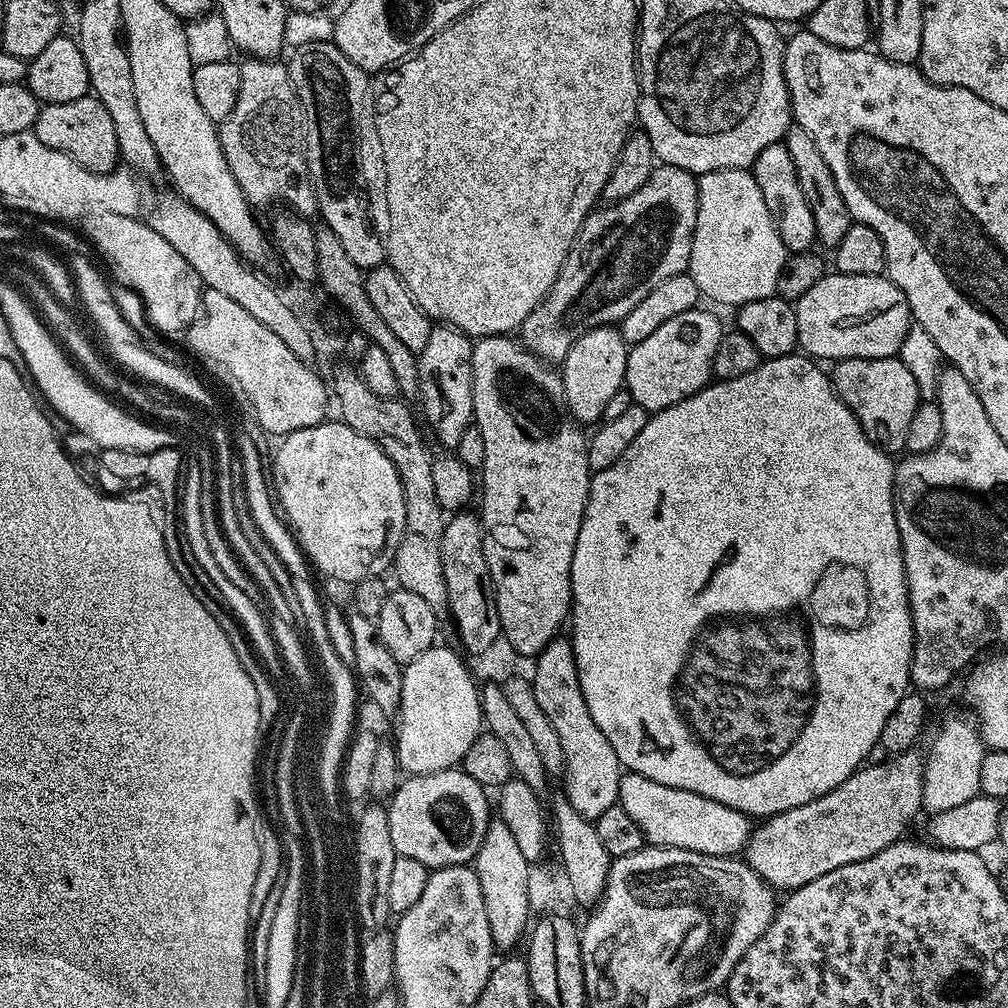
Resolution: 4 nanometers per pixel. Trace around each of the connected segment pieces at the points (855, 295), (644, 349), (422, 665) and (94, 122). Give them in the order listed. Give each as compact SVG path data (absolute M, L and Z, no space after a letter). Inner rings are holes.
M833 271L824 275L811 290L806 290L794 307L798 318L798 345L820 362L896 356L913 323L902 290L884 274L867 276Z
M697 306L686 314L678 314L678 318L670 318L659 330L654 330L650 338L643 342L631 345L628 349L628 361L626 362L626 374L624 383L628 393L632 396L633 404L642 406L649 414L661 412L686 398L690 398L695 392L708 387L713 379L712 363L714 354L718 350L718 342L722 335L720 320L712 312L703 312L703 307Z
M434 646L426 650L426 654L418 654L414 662L403 665L402 698L394 716L396 719L394 743L399 767L413 776L457 767L463 761L466 750L474 746L474 738L478 738L482 731L478 683L476 684L475 678L468 673L463 660L465 657L455 647L454 649L440 647Z
M89 94L74 98L74 102L58 102L41 107L35 126L36 137L46 142L50 150L70 154L74 162L86 166L91 172L112 172L121 163L118 134L114 134L114 122L106 106Z

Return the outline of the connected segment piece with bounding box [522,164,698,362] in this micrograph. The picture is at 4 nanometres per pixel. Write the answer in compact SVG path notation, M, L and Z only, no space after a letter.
M660 164L653 168L650 178L646 178L646 182L642 182L634 194L604 206L608 208L600 206L589 212L554 286L523 322L524 347L542 360L562 362L570 346L574 346L582 334L595 328L619 325L620 320L626 318L626 314L630 314L630 310L634 310L634 306L638 306L638 302L642 302L650 290L654 290L654 286L666 282L666 278L674 278L674 274L687 272L694 226L698 218L696 182L697 177L691 172L678 166Z

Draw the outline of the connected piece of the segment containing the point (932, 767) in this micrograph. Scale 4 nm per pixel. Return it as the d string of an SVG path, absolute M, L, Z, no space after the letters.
M960 716L950 717L933 738L932 745L926 748L922 786L922 808L925 813L951 810L953 806L962 806L962 802L970 802L970 798L980 795L978 774L982 770L986 749L980 739L979 727L971 719L968 720Z

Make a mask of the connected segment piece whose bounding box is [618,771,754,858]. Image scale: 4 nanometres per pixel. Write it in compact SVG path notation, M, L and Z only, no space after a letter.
M625 771L621 775L618 805L638 825L643 839L657 848L677 848L732 858L747 848L754 827L749 817L722 802L702 798L702 794L690 790L662 786L662 782L642 778L637 772Z

